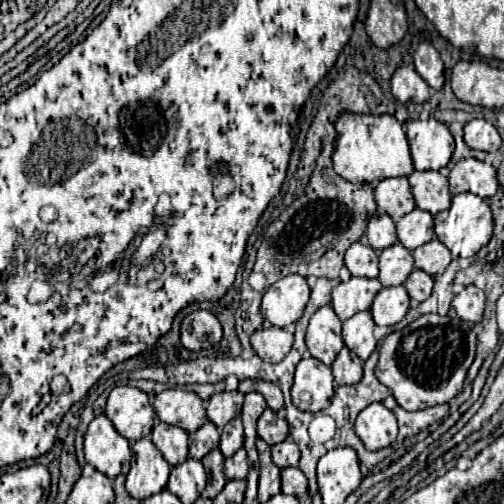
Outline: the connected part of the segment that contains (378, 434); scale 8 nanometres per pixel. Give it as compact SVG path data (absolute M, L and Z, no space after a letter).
M371 403L357 415L355 433L367 451L379 451L395 441L397 419L389 409L383 407L383 403Z

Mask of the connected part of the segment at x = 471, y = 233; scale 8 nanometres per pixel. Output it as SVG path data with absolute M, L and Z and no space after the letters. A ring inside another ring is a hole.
M459 193L451 199L451 207L435 215L435 235L451 251L453 257L475 257L493 235L493 219L489 205L473 193Z

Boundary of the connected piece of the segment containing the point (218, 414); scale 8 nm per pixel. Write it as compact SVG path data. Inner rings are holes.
M239 391L215 393L207 401L207 419L215 423L219 429L223 429L227 421L235 419L241 413L241 405L243 405L243 393Z

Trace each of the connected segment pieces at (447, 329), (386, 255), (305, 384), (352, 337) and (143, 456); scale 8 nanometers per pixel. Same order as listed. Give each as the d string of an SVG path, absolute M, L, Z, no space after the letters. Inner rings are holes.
M419 317L403 331L393 331L383 339L375 377L393 393L397 405L405 411L419 411L447 403L461 391L467 369L475 357L477 339L471 329L473 323L459 321L457 317Z
M395 243L379 255L379 281L383 287L403 285L413 271L413 257L401 243Z
M313 357L301 359L295 369L291 397L293 405L301 411L319 413L327 409L333 397L331 369Z
M369 311L355 313L351 319L343 321L343 341L363 361L373 353L377 345L373 339L373 327L375 323Z
M151 437L131 443L131 469L127 473L127 491L135 499L145 499L165 489L171 465L153 445Z

